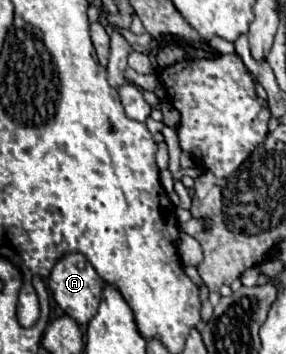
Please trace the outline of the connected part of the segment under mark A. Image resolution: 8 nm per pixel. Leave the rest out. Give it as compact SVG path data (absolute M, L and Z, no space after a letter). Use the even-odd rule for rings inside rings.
M74 252L74 254L64 256L54 266L54 270L50 274L50 280L48 280L48 288L50 288L52 296L54 296L54 300L58 302L58 306L64 310L64 314L70 316L72 320L76 320L80 326L84 326L84 324L88 324L88 320L92 320L92 316L98 310L104 282L96 274L96 270L92 268L92 264L82 254Z

